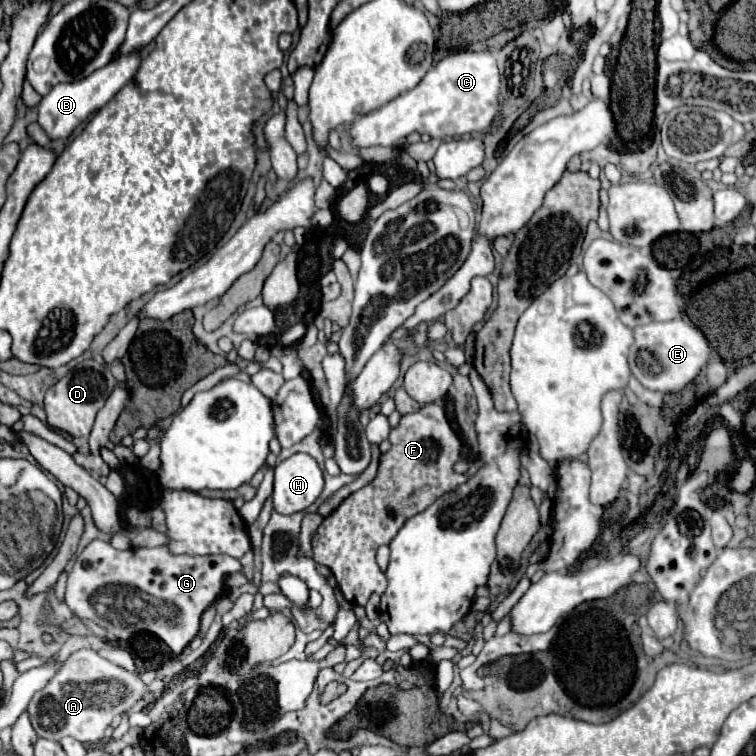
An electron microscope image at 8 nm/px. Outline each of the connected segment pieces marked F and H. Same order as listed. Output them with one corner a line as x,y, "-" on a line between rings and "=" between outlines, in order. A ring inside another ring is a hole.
436,402
422,406
418,412
402,416
398,428
394,428
390,432
390,442
392,442
392,448
380,458
378,476
374,478
374,482
370,482
368,486
350,494
330,516
324,518
324,522
320,524
320,528
316,530
316,534
312,538
314,560
332,570
344,598
358,606
364,606
368,602
370,594
374,594
374,592
382,594
386,590
386,574
380,570
380,566
376,562
376,550
384,544
390,544
390,540
398,534
398,530
404,526
404,522
408,518
420,514
442,494
452,492
456,486
460,486
468,480
468,476
456,474
452,470
452,466
460,460
462,444
460,444
460,438
456,436
456,432
450,428
442,406
=
294,454
274,470
272,504
278,514
306,510
322,492
324,478
316,460
308,454

